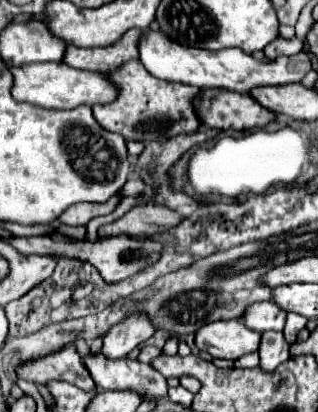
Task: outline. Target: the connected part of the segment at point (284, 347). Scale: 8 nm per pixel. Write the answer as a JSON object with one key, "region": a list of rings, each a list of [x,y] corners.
{"region":[[[262,332],[258,352],[260,352],[262,370],[274,372],[278,364],[290,358],[290,342],[284,338],[282,332]]]}

